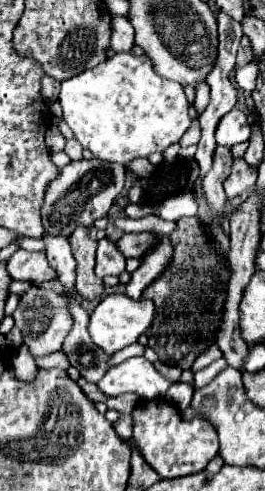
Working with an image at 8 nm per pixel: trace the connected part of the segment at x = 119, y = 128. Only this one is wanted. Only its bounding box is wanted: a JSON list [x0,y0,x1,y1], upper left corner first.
[60,52,190,166]

